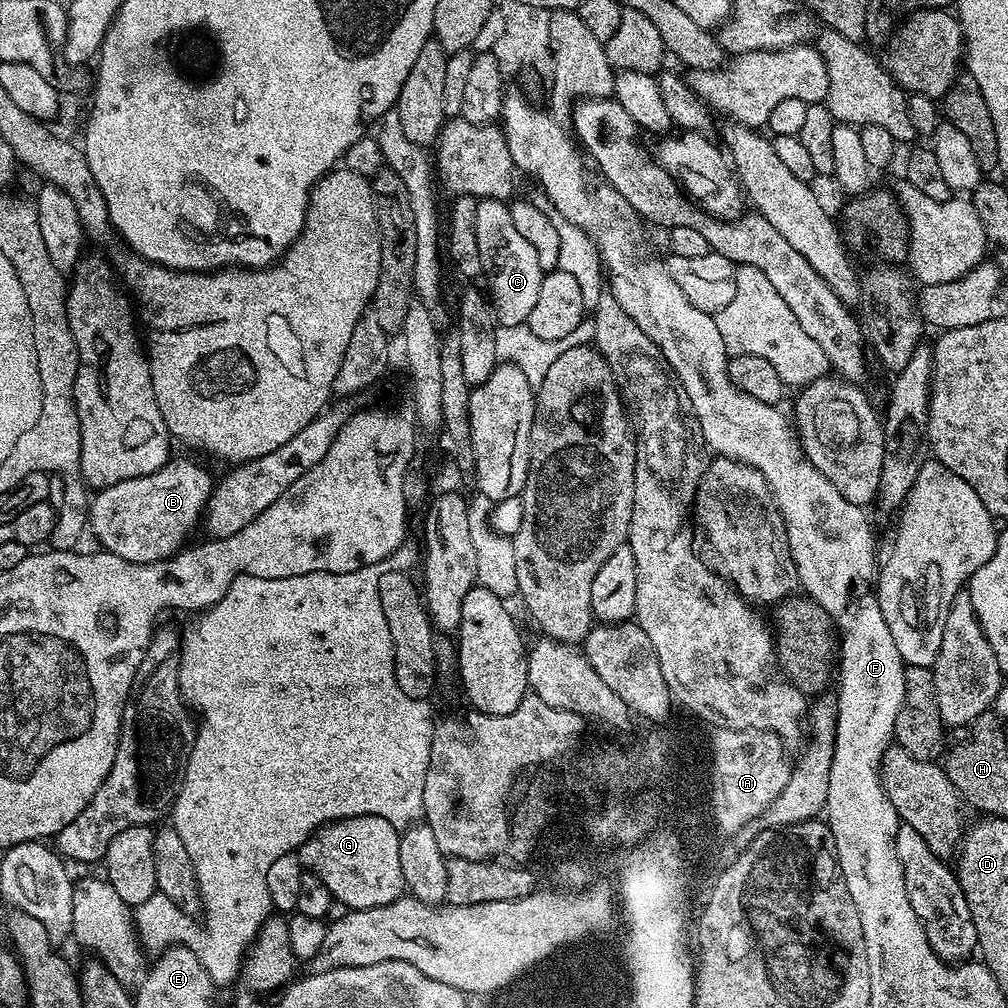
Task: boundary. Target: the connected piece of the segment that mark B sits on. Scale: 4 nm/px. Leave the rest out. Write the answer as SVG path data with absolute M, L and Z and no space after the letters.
M169 459L154 474L146 474L138 478L126 478L122 482L114 482L99 489L91 497L87 505L87 527L96 535L96 540L103 551L118 554L118 558L126 558L126 562L139 564L157 564L176 555L185 547L188 535L201 523L204 510L214 487L214 476L204 468L199 468L192 460Z

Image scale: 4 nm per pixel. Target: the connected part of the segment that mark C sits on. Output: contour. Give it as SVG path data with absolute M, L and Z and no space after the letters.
M479 199L475 218L475 234L482 257L483 275L488 282L486 292L497 323L516 326L527 323L539 295L543 272L530 242L514 227L511 207L503 200Z

